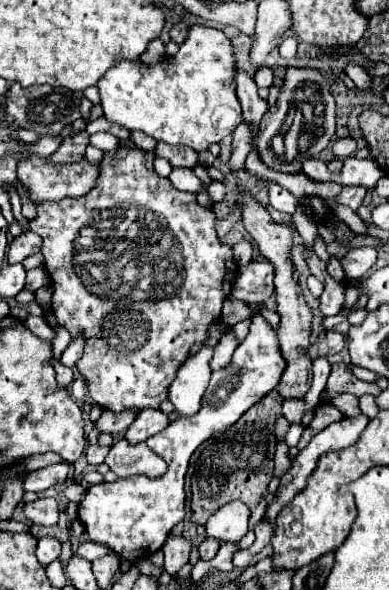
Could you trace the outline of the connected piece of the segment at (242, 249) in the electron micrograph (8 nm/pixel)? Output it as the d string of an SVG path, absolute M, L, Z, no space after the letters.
M245 238L241 242L237 242L237 244L233 244L231 250L233 250L233 256L235 256L239 266L247 266L253 260L253 244L249 240L245 240Z

